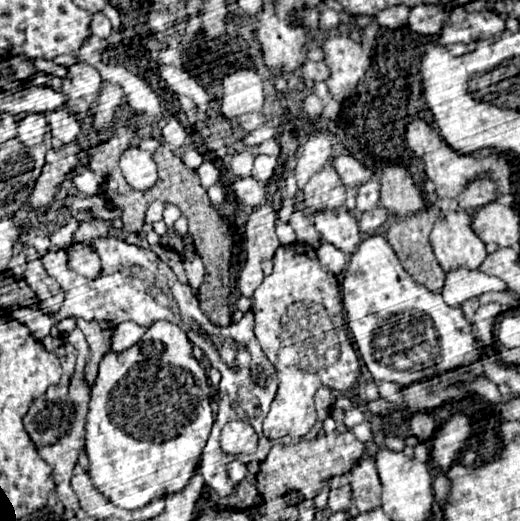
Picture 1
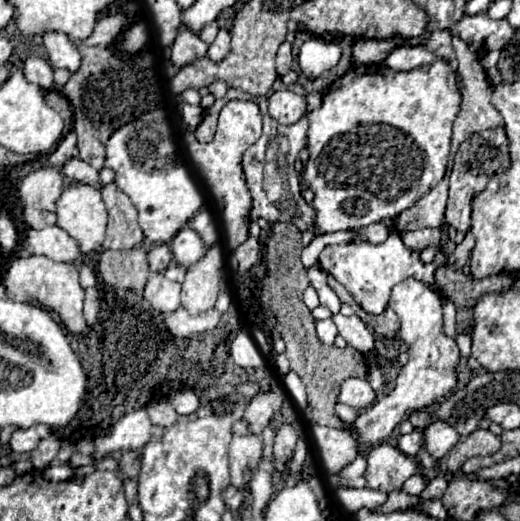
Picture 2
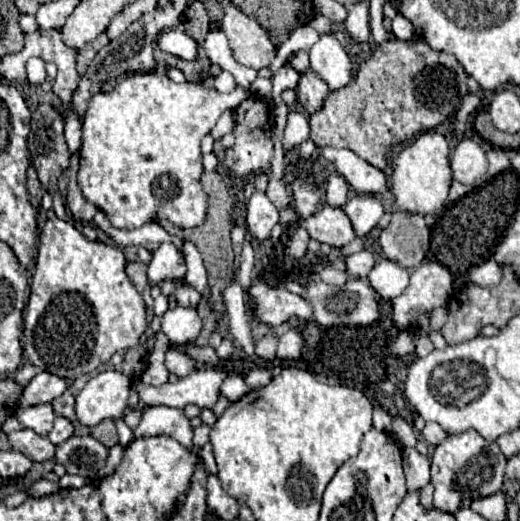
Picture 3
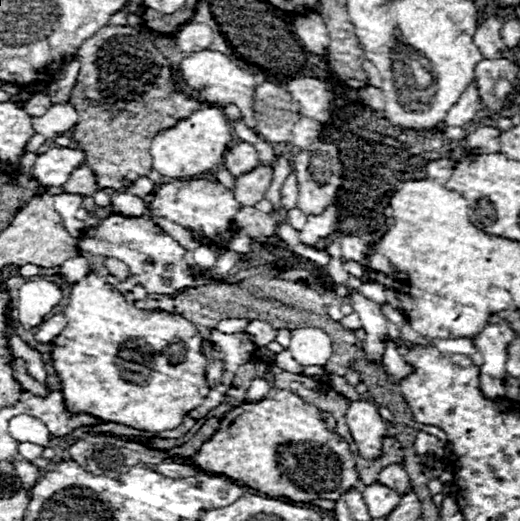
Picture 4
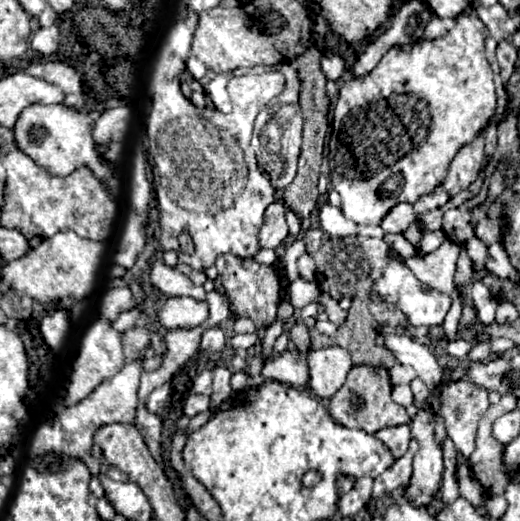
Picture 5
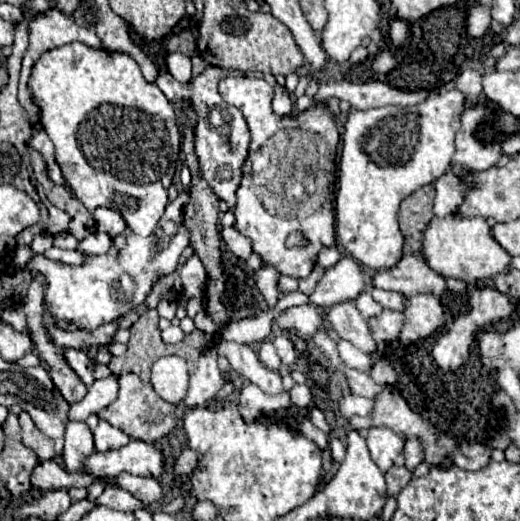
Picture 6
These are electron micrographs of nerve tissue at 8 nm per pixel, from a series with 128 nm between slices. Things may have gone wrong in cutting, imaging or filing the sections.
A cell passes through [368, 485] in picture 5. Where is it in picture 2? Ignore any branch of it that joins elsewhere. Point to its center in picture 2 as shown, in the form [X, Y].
[387, 470]

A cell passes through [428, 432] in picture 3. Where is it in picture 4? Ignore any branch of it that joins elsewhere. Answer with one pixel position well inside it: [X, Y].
[466, 109]

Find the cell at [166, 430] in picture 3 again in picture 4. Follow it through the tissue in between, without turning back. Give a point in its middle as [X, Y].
[397, 367]

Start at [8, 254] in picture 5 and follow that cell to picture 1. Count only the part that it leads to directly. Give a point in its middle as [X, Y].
[495, 223]

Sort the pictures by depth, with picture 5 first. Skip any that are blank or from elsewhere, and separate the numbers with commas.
5, 6, 1, 2, 4, 3

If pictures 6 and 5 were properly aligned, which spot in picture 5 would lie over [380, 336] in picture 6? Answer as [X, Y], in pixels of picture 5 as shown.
[115, 328]

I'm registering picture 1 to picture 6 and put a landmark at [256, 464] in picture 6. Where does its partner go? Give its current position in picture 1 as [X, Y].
[207, 64]

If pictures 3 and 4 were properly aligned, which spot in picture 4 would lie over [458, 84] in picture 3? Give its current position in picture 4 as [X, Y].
[120, 35]

